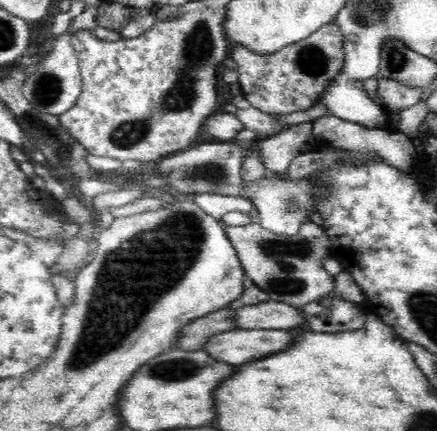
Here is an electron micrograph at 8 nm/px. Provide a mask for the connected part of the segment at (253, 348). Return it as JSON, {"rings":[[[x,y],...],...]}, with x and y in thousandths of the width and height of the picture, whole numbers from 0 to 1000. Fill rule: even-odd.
{"rings":[[[547,759],[492,773],[469,789],[474,789],[465,800],[469,817],[501,838],[533,847],[556,847],[565,838],[638,819],[675,796],[670,768],[664,766]]]}

